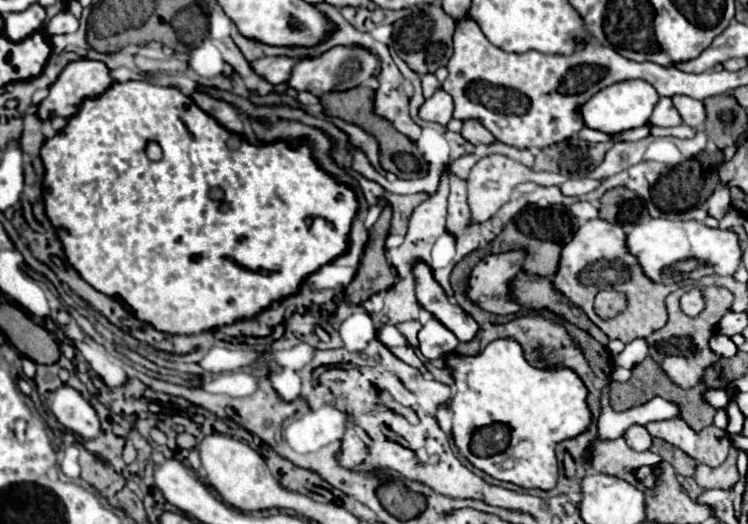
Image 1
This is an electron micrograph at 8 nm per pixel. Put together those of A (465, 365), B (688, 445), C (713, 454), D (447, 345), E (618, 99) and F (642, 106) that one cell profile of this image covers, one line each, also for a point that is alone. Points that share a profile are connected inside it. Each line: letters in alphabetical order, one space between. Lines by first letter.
A
B C
D
E F

